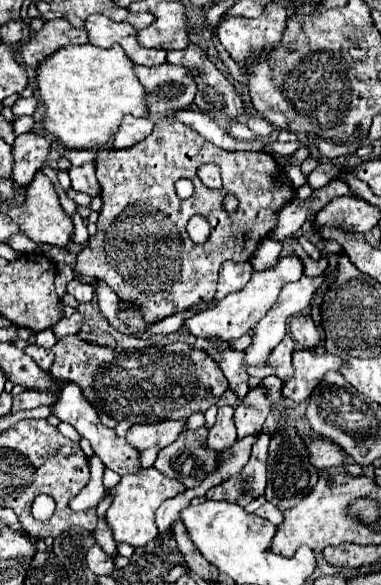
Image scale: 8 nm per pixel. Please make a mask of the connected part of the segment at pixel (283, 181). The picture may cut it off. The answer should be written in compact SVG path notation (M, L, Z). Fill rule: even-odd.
M163 119L155 123L153 133L141 143L129 149L103 149L95 159L97 181L101 185L103 207L99 211L97 233L89 237L89 245L77 253L77 263L73 265L75 275L87 275L105 281L121 301L131 301L139 305L145 321L157 323L173 313L185 311L195 303L211 301L217 287L217 273L225 261L245 263L253 257L259 243L273 231L281 209L293 199L293 185L289 183L283 167L267 153L261 151L225 151L201 139L197 131L185 127L183 123L165 123ZM205 163L215 163L223 175L221 189L209 189L197 177L197 169ZM177 179L191 179L195 183L195 193L189 199L179 199L175 193ZM225 193L239 197L239 211L227 215L221 199ZM191 215L205 215L211 223L211 235L203 245L189 239L185 225Z

